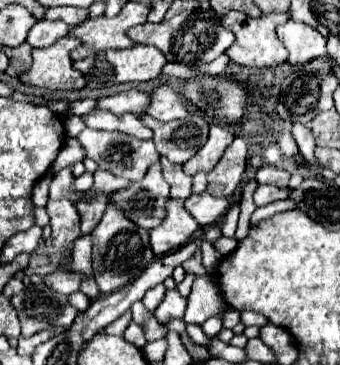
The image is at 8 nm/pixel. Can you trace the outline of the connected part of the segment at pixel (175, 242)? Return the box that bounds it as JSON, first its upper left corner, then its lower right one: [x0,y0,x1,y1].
[150,200,200,254]

